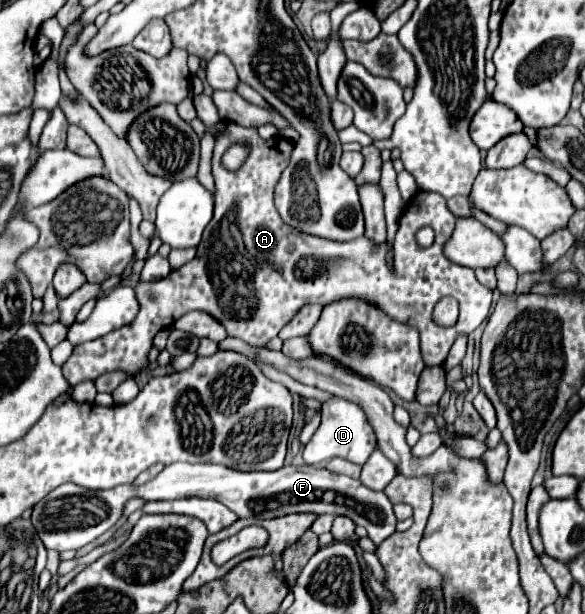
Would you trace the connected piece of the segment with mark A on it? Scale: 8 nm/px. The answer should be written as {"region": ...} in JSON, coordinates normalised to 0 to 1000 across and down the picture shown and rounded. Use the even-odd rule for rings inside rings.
{"region":[[[383,197],[383,213],[369,220],[362,252],[362,285],[369,295],[366,353],[349,373],[335,419],[274,458],[232,464],[239,510],[226,529],[212,529],[171,552],[126,565],[126,575],[106,594],[106,607],[120,627],[147,617],[161,621],[195,601],[222,607],[243,604],[260,565],[260,549],[335,503],[383,526],[393,549],[448,565],[468,552],[520,497],[544,493],[557,500],[561,493],[595,484],[619,487],[670,520],[715,536],[728,598],[756,594],[783,546],[803,546],[834,516],[841,471],[814,454],[810,438],[776,432],[756,412],[756,399],[766,383],[773,383],[779,360],[756,318],[715,311],[691,337],[680,357],[680,379],[670,393],[670,438],[660,428],[660,393],[636,396],[629,386],[619,386],[578,396],[513,379],[489,366],[468,337],[465,314],[475,285],[492,272],[499,239],[503,233],[492,226],[465,223],[451,230],[438,207]],[[403,230],[424,230],[431,243],[407,279],[386,279],[376,269],[376,256],[383,243]],[[721,370],[738,370],[745,379],[735,402],[718,402],[711,393],[711,376]],[[756,484],[776,484],[786,493],[786,516],[773,533],[752,533],[738,520],[742,497]]]}

